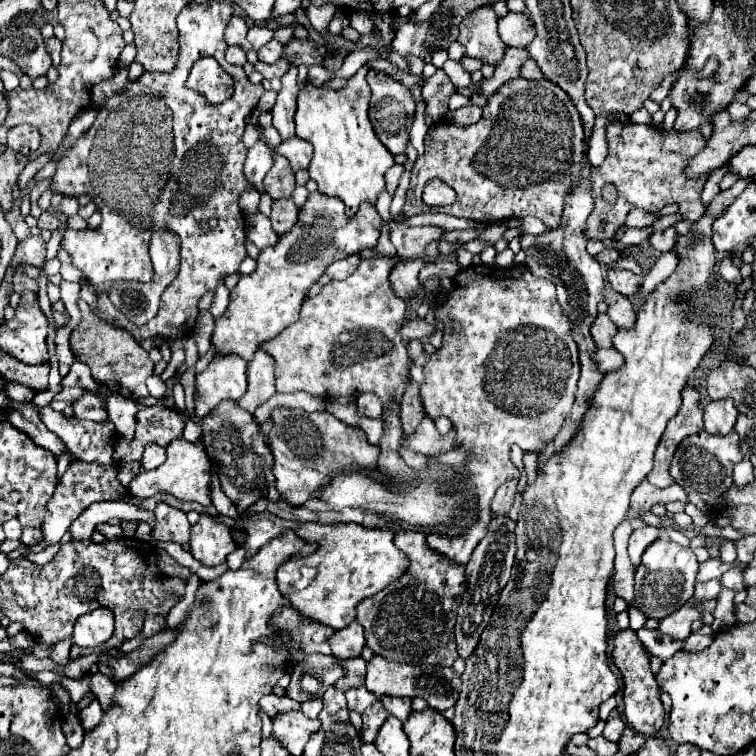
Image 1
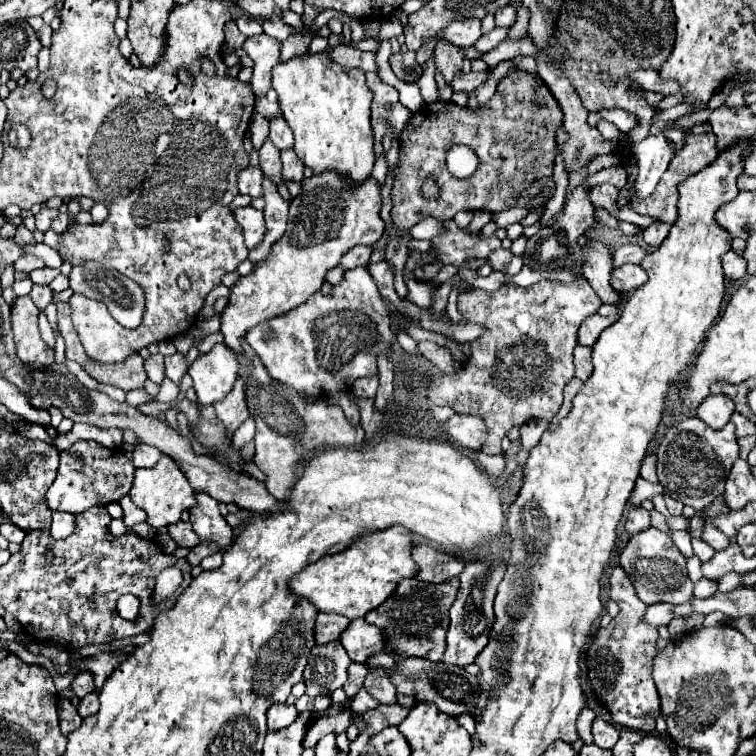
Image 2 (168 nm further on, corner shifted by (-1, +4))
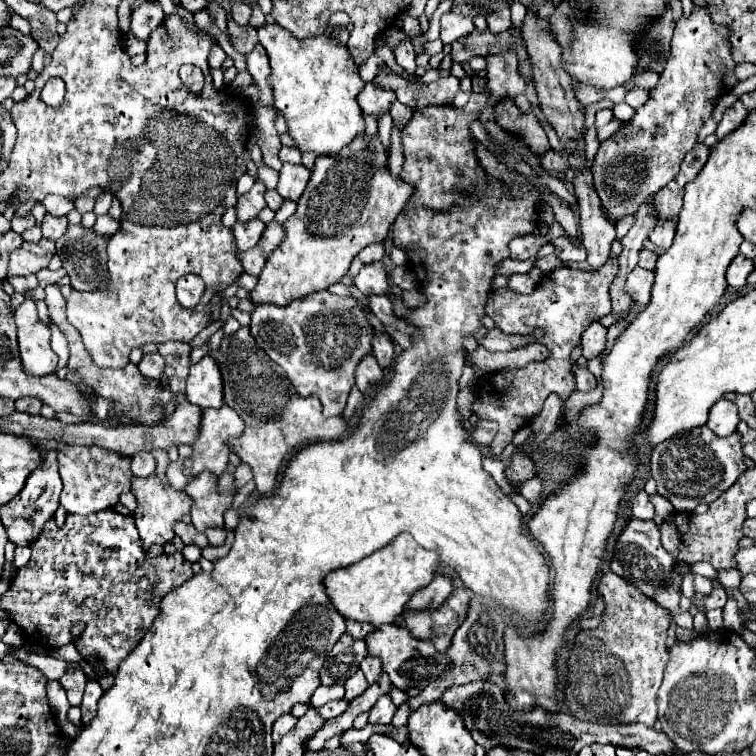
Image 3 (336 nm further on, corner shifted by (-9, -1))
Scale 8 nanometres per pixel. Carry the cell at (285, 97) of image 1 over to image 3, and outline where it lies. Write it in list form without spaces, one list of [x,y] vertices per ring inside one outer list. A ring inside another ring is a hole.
[[[283,146],[281,152],[279,152],[279,158],[281,162],[291,162],[291,164],[301,164],[301,152],[297,148],[289,148],[289,146]]]

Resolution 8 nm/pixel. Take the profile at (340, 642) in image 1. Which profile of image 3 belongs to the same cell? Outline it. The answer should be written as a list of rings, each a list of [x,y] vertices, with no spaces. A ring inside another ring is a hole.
[[[383,624],[375,628],[371,634],[367,634],[367,656],[379,658],[383,662],[383,670],[391,678],[391,682],[405,690],[409,686],[415,686],[423,690],[427,684],[431,684],[445,668],[447,664],[447,654],[441,654],[435,650],[431,642],[423,642],[413,638],[407,628],[395,626],[395,624]]]

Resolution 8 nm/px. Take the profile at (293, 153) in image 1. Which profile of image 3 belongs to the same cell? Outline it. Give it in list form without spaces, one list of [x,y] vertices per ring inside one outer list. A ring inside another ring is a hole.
[[[283,164],[281,172],[279,172],[279,184],[277,184],[277,192],[287,198],[287,200],[299,200],[299,196],[303,194],[307,182],[309,182],[311,172],[301,164]]]

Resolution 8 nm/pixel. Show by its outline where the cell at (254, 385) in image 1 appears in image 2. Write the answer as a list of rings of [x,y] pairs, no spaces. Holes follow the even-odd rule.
[[[245,377],[237,379],[231,393],[227,393],[223,401],[213,405],[217,419],[225,425],[227,437],[231,437],[235,433],[235,429],[249,417],[249,411],[247,411],[247,405],[245,405],[245,393],[243,393],[245,383],[247,383]]]

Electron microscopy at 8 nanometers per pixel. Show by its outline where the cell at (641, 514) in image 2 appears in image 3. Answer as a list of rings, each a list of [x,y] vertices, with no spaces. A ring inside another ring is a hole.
[[[641,490],[635,498],[633,498],[633,516],[639,520],[653,520],[655,512],[653,512],[653,504],[649,502],[649,496],[645,494],[645,490]]]

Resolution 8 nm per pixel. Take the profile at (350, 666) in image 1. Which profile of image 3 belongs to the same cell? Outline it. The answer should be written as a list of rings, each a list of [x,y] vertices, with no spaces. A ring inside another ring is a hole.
[[[357,670],[347,682],[345,682],[345,698],[347,700],[353,700],[353,698],[357,698],[357,696],[361,696],[365,690],[367,690],[367,680],[363,678],[363,672],[361,670]]]

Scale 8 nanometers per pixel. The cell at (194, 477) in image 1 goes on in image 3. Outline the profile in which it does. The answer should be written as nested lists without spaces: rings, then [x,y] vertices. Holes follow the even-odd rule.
[[[151,474],[147,478],[133,478],[131,492],[137,496],[137,502],[139,502],[139,506],[135,510],[135,524],[139,528],[139,536],[145,544],[145,548],[149,548],[151,544],[169,542],[175,536],[173,524],[191,512],[191,498],[187,498],[187,494],[183,494],[183,490],[175,490],[171,484],[163,484],[157,478],[157,474]]]

